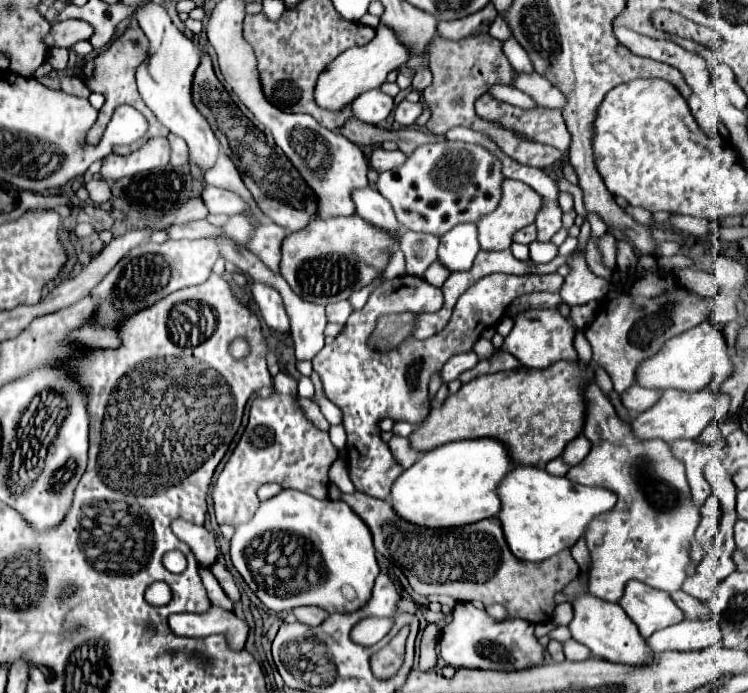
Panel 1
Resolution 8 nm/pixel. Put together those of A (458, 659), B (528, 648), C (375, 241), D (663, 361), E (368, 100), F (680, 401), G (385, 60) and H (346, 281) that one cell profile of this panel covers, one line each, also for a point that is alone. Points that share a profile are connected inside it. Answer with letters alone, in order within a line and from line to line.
A B
C H
D
E
F
G

